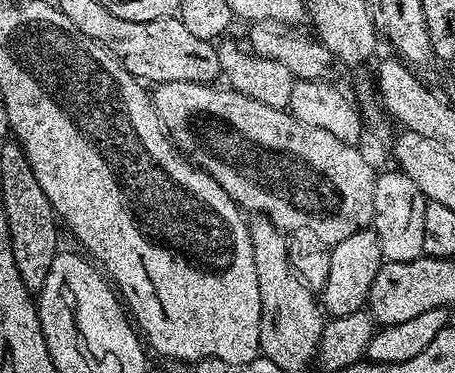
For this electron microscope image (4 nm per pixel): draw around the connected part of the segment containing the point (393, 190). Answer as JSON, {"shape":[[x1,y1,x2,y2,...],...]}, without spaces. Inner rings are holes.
{"shape":[[381,171,374,186,374,218,370,228,378,238,378,246,387,262,410,262,425,255,426,210,430,207,422,190,405,172]]}

